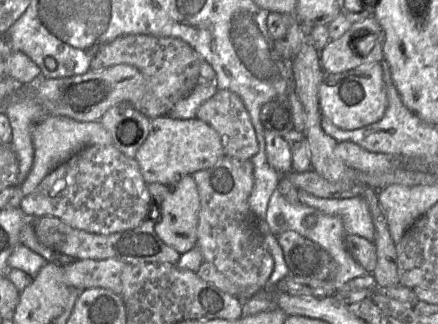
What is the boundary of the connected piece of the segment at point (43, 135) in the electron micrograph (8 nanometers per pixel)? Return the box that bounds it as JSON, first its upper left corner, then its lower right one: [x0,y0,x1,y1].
[20,115,113,196]

